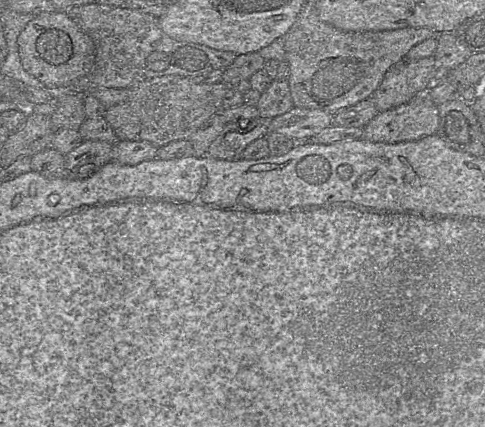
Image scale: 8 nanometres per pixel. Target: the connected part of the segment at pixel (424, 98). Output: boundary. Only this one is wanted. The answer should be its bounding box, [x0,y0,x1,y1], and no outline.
[361,94,439,143]

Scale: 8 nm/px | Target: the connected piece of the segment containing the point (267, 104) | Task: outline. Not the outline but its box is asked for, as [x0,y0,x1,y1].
[256,80,294,118]

